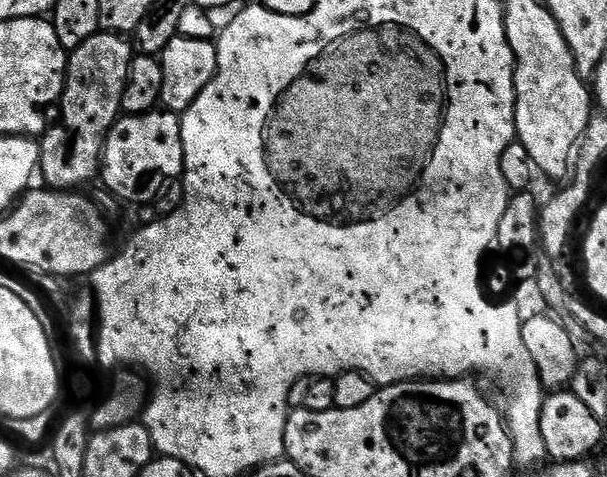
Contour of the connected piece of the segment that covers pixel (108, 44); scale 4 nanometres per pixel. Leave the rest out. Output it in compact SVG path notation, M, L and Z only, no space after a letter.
M101 33L90 37L78 49L68 56L68 74L64 81L64 94L58 104L60 110L60 124L57 127L49 126L42 136L40 143L40 170L39 174L49 188L52 189L80 189L83 183L97 178L102 167L104 153L104 137L108 130L121 118L122 89L126 89L126 77L134 58L134 47L128 43L123 34Z

